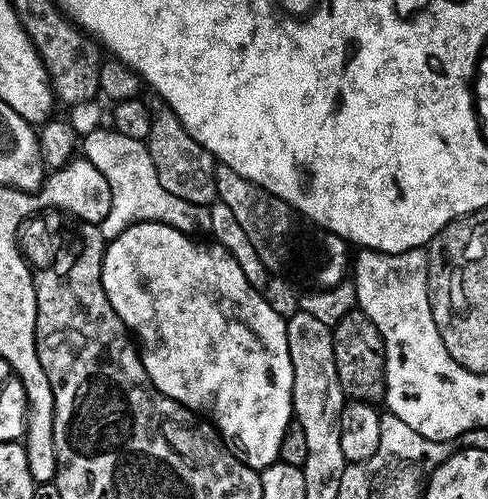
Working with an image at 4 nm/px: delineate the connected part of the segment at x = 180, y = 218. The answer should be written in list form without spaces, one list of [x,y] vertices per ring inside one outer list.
[[[106,128],[93,130],[84,141],[83,138],[81,141],[82,156],[91,161],[93,167],[97,167],[97,171],[101,171],[101,175],[105,175],[105,179],[109,179],[109,191],[113,191],[113,203],[109,207],[109,215],[105,215],[105,219],[98,224],[99,230],[103,233],[104,242],[112,241],[114,237],[121,235],[121,231],[125,231],[142,221],[165,223],[169,227],[188,235],[210,234],[210,208],[197,203],[189,203],[185,199],[177,199],[177,195],[165,191],[165,187],[161,187],[161,179],[157,179],[157,171],[153,167],[153,159],[149,155],[146,144],[137,139],[129,139],[129,135],[121,135],[115,132],[114,128]]]

